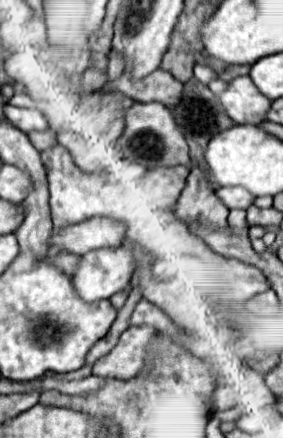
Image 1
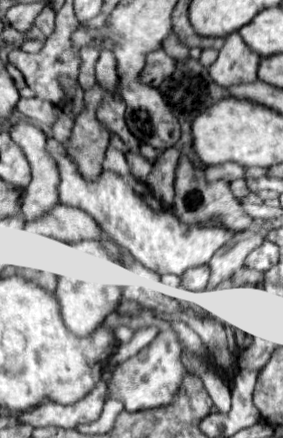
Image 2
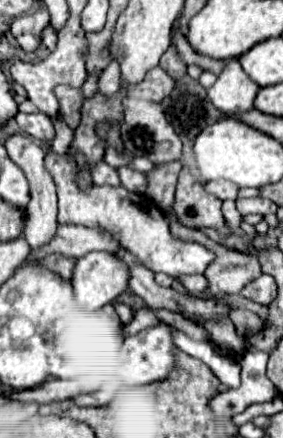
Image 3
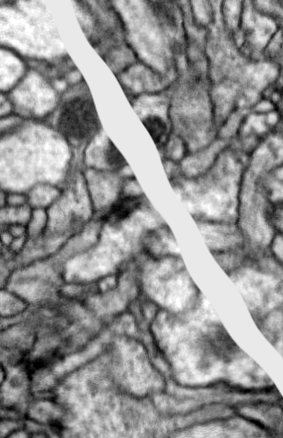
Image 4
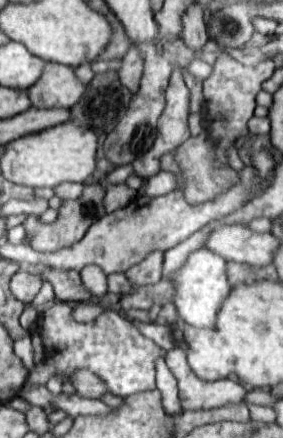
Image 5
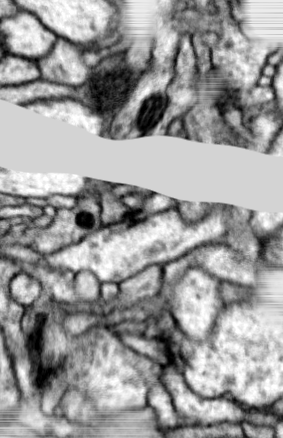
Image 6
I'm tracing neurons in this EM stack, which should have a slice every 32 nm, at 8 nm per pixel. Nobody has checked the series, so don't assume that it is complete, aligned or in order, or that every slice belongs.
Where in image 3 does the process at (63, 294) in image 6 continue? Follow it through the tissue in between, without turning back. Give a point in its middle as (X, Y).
(232, 269)

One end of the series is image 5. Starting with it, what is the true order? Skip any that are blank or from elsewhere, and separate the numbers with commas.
5, 6, 2, 3, 4, 1

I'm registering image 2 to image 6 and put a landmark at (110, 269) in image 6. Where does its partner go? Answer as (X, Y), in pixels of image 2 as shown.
(168, 261)

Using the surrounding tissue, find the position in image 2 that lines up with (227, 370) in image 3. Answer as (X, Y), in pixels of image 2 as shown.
(219, 392)

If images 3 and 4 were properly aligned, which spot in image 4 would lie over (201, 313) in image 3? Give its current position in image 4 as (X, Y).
(70, 321)

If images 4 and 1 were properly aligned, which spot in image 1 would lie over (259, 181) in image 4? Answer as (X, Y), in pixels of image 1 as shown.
(30, 180)

